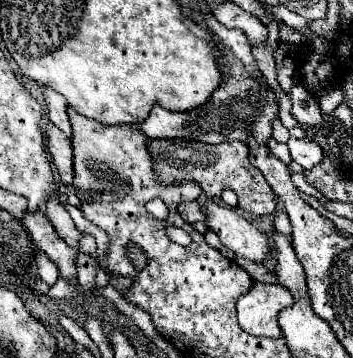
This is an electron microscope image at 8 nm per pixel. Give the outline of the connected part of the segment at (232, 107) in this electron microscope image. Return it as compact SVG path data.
M237 60L231 68L231 78L227 80L227 84L221 84L213 92L211 100L205 102L201 108L195 108L193 112L169 112L161 106L155 106L151 110L151 116L141 124L141 130L145 132L147 138L183 138L183 140L199 140L199 142L207 142L207 144L221 144L227 140L239 140L239 142L247 144L249 134L253 134L257 130L257 142L267 144L269 138L273 136L275 118L279 118L279 98L277 98L275 90L265 82L263 76L261 76L261 80L251 76L247 72L245 64L241 60Z

